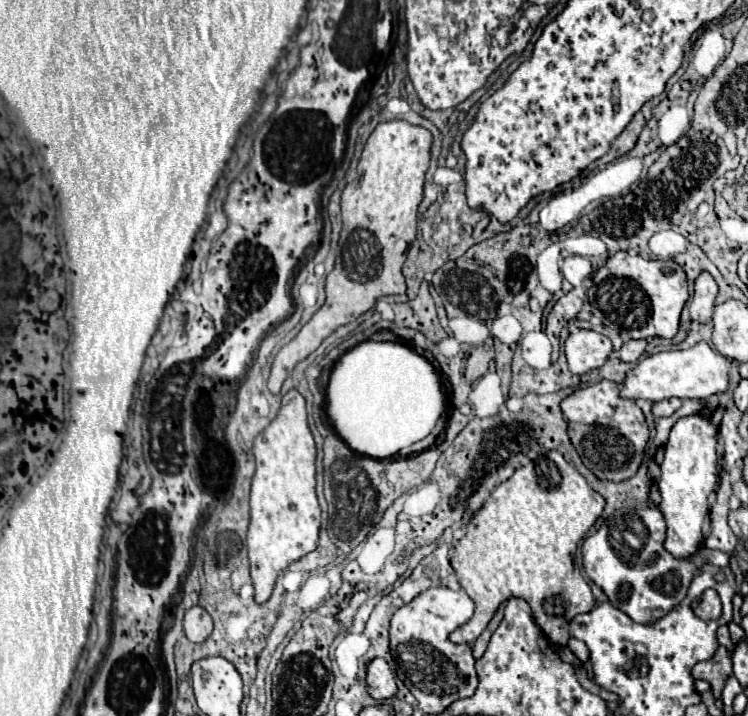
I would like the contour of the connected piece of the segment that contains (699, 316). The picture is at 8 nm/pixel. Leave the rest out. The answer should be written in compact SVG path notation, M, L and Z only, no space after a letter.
M702 272L696 278L694 298L690 302L690 316L692 316L692 320L706 324L712 318L712 312L714 312L714 306L716 306L714 304L716 296L718 296L716 280L708 272Z

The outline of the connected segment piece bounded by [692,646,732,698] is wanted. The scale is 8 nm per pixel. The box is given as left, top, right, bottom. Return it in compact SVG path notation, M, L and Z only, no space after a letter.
M720 646L714 658L710 658L706 662L698 662L692 668L692 676L696 680L708 680L714 696L720 698L726 680L732 676L732 660L730 660L730 654L726 652L726 648Z

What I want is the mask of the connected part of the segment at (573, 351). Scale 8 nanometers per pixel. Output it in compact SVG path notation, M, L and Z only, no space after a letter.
M574 330L564 342L564 352L570 372L584 374L600 368L608 360L612 342L594 330Z

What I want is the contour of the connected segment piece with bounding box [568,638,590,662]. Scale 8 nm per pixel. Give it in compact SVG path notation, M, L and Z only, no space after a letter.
M570 638L568 640L568 648L576 654L576 658L580 660L580 662L586 662L588 660L588 648L584 646L584 642L580 642L580 640L576 640L576 638Z

